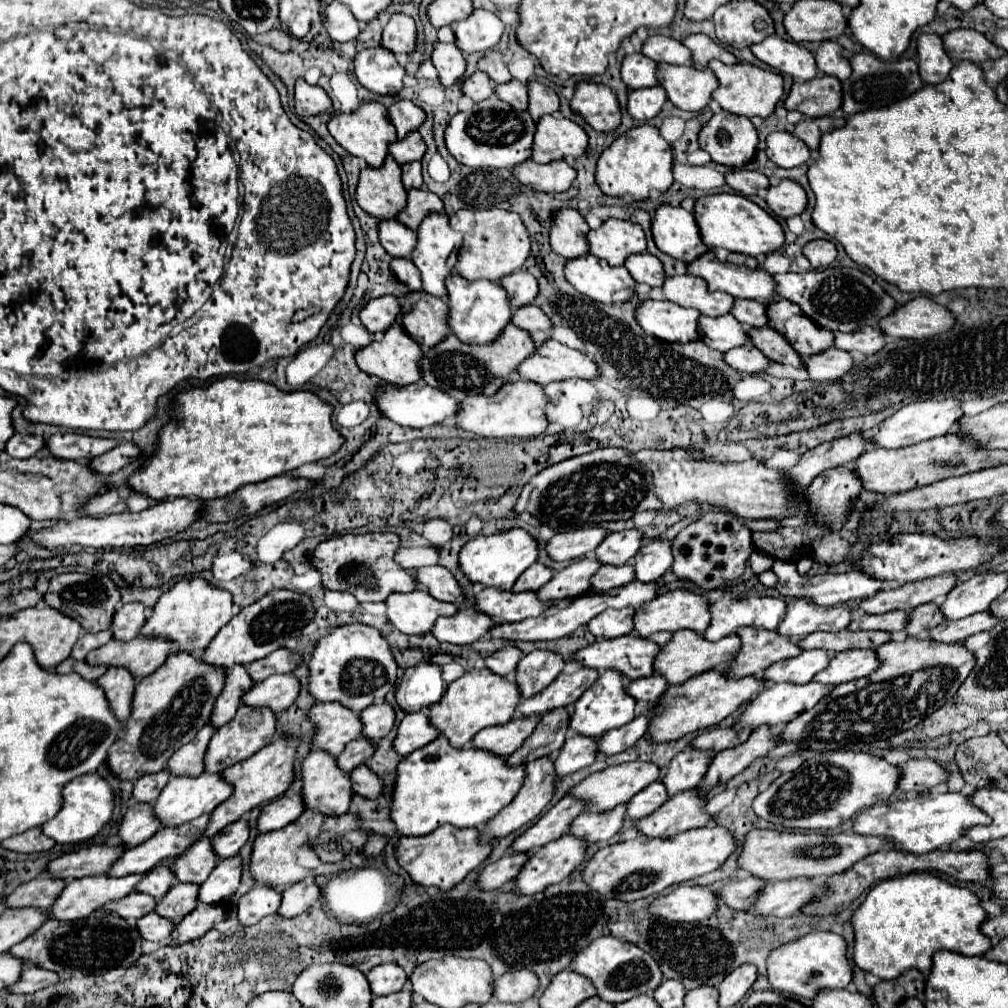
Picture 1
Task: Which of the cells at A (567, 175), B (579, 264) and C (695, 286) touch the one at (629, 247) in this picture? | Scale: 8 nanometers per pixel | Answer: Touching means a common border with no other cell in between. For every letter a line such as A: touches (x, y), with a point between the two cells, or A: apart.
A: apart
B: touches (605, 260)
C: apart

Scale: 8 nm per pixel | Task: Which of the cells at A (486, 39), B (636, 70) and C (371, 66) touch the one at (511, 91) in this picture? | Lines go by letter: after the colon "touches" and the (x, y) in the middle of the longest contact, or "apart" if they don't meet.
A: apart
B: apart
C: apart

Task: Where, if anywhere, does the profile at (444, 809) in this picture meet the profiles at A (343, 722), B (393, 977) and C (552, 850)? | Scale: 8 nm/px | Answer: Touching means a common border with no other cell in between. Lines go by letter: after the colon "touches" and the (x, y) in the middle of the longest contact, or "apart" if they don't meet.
A: apart
B: apart
C: apart

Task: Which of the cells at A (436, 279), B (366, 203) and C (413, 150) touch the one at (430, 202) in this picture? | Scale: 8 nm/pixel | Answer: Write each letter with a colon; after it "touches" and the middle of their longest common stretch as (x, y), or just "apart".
A: touches (426, 215)
B: touches (405, 204)
C: apart

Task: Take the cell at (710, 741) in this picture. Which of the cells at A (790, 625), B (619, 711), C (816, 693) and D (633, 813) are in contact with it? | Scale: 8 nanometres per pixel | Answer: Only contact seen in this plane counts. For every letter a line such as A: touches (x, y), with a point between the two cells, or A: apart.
A: apart
B: apart
C: touches (742, 727)
D: apart

